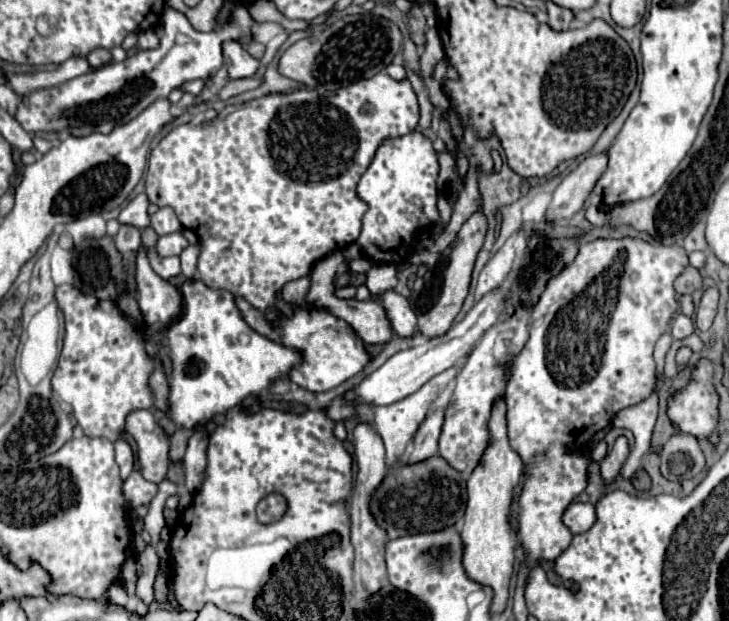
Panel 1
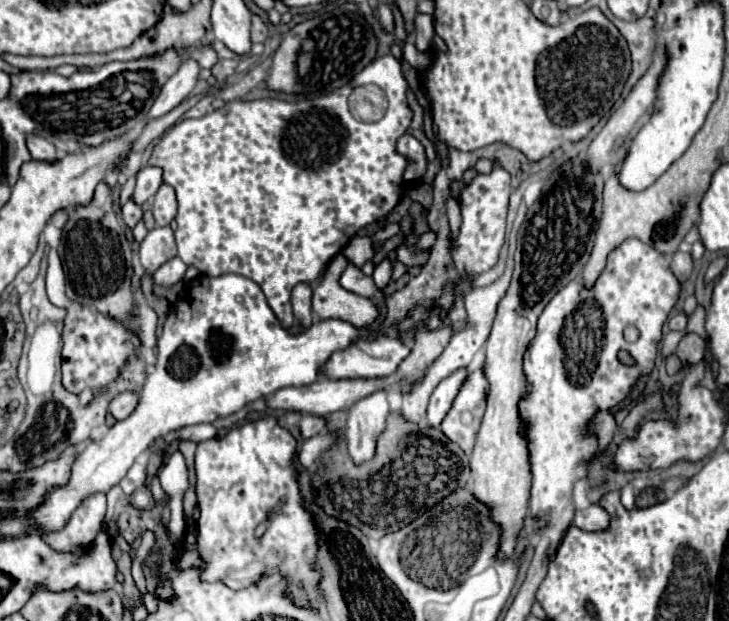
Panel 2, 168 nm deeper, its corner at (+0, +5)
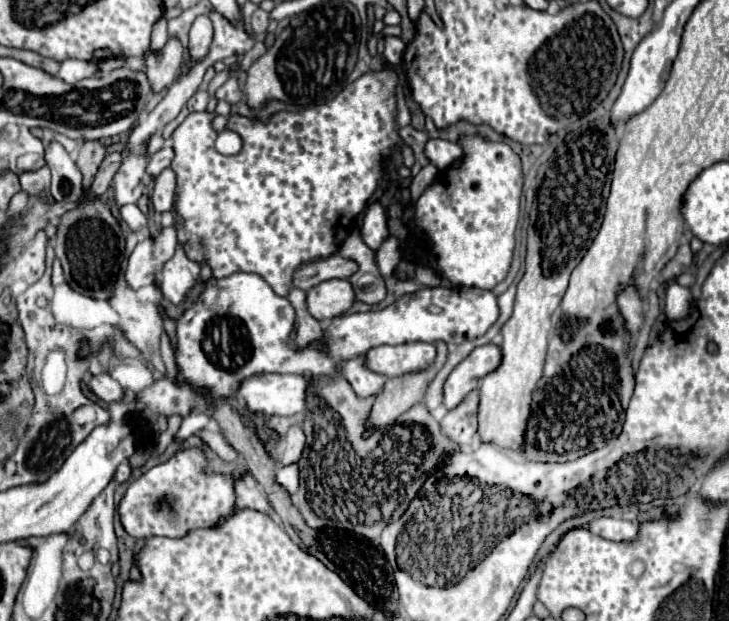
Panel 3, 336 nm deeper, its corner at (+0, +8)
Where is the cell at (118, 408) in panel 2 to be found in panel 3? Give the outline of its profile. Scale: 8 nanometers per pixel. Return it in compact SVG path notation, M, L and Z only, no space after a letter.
M109 373L93 375L89 381L89 387L93 387L93 393L107 403L119 401L123 397L123 387Z

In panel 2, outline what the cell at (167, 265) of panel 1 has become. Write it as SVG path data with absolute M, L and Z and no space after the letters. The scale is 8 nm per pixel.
M171 258L167 260L163 266L157 268L157 272L153 274L153 280L157 284L163 284L163 286L169 286L169 284L175 284L179 280L183 280L183 274L185 274L185 262L181 258Z

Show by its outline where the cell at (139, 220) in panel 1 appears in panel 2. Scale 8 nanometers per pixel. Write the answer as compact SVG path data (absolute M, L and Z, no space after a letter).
M147 166L147 168L139 170L137 186L135 186L135 192L133 192L135 204L143 206L143 202L147 202L151 196L155 196L155 192L159 190L161 184L163 184L163 178L161 178L161 170L159 168Z

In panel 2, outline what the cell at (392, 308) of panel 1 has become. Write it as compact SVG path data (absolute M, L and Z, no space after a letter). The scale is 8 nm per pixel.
M349 264L347 270L343 272L343 276L341 276L341 286L347 288L347 290L351 290L351 292L355 292L355 294L367 296L367 298L371 298L371 300L379 300L379 302L385 300L383 290L379 290L379 288L375 286L373 278L371 278L371 276L365 276L365 274L363 274L359 268L355 268L353 264Z

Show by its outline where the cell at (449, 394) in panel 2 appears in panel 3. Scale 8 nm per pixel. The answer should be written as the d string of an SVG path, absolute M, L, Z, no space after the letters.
M487 343L477 347L467 359L463 359L445 383L445 407L457 407L469 395L469 391L479 387L481 377L499 367L501 357L501 347L495 343Z

